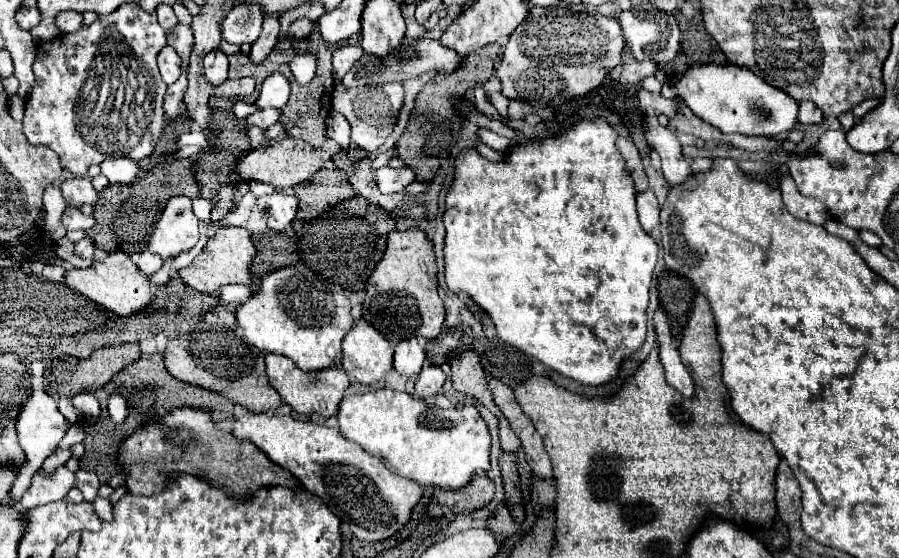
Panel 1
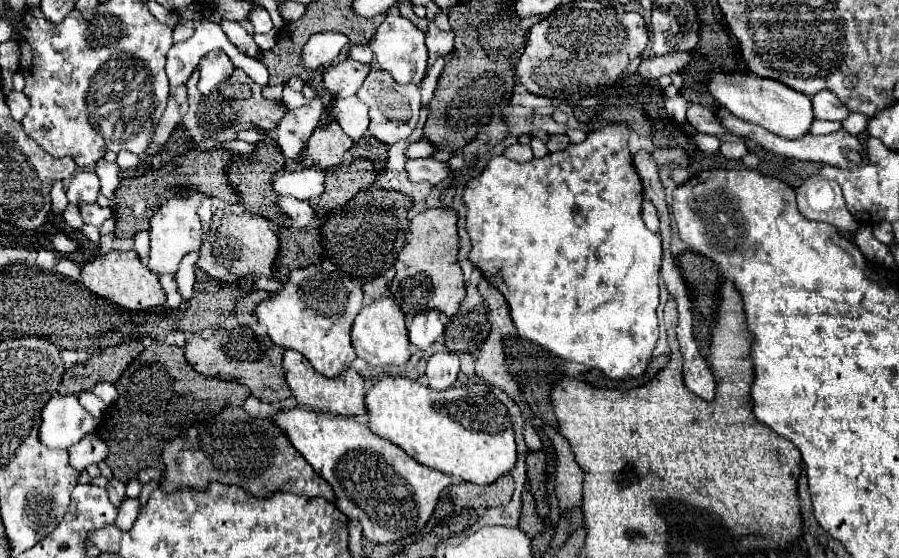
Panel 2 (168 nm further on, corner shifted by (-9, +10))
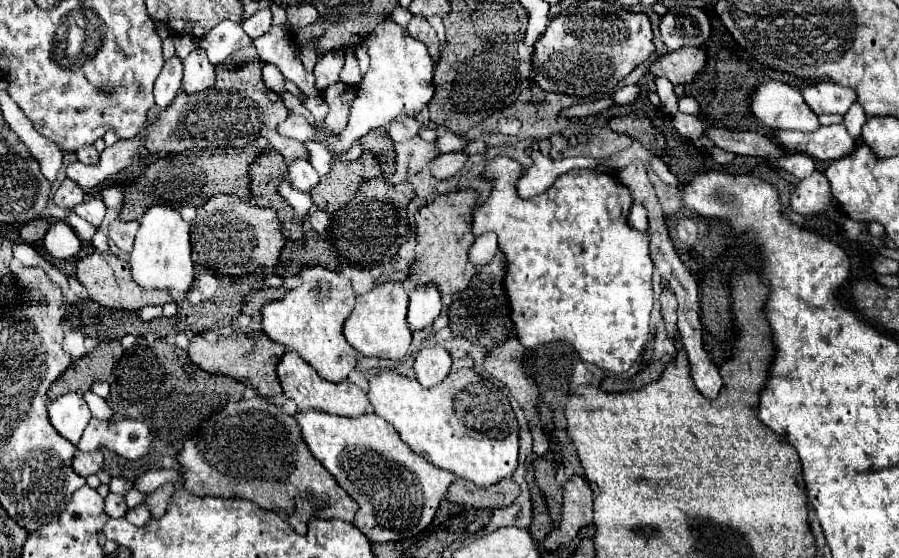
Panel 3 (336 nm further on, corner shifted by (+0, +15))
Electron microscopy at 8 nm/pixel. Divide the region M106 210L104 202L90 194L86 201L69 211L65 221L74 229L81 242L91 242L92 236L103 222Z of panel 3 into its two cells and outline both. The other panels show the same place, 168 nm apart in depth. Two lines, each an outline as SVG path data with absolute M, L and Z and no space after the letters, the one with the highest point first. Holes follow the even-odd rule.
M90 194L86 201L79 203L71 210L82 219L85 219L90 225L99 228L103 222L107 207L105 207L102 200L96 199L93 194Z
M72 210L69 211L68 217L66 217L66 223L74 229L74 232L76 232L76 235L81 239L81 242L91 242L92 236L97 231L97 227L94 227L93 225L90 225L90 223L87 223L85 219L82 219L82 217L79 217L76 215L76 213L72 212Z

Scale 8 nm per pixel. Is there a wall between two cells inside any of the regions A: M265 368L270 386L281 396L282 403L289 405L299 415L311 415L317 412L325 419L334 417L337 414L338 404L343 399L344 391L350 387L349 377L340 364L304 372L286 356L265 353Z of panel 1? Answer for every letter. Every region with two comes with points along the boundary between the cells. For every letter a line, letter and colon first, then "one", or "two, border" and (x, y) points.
A: one

